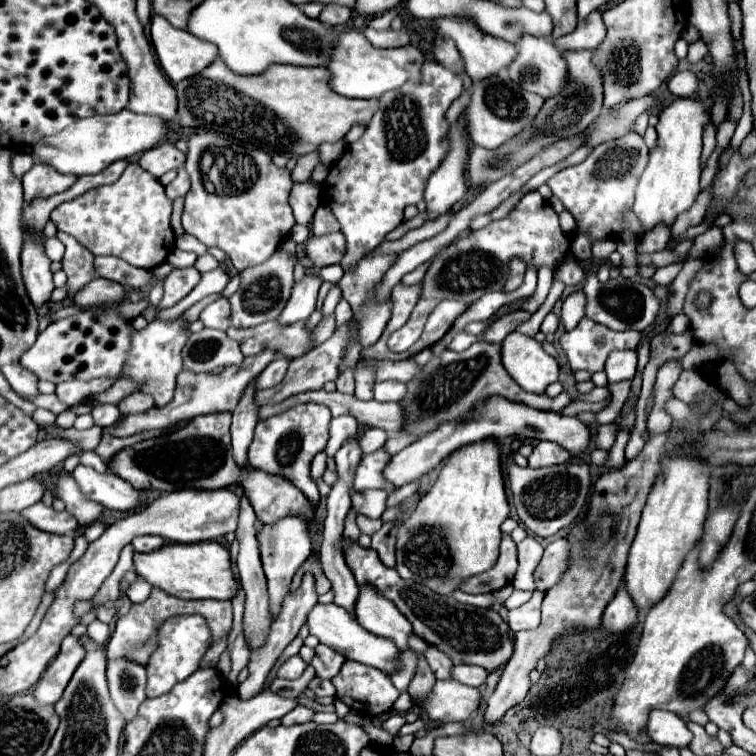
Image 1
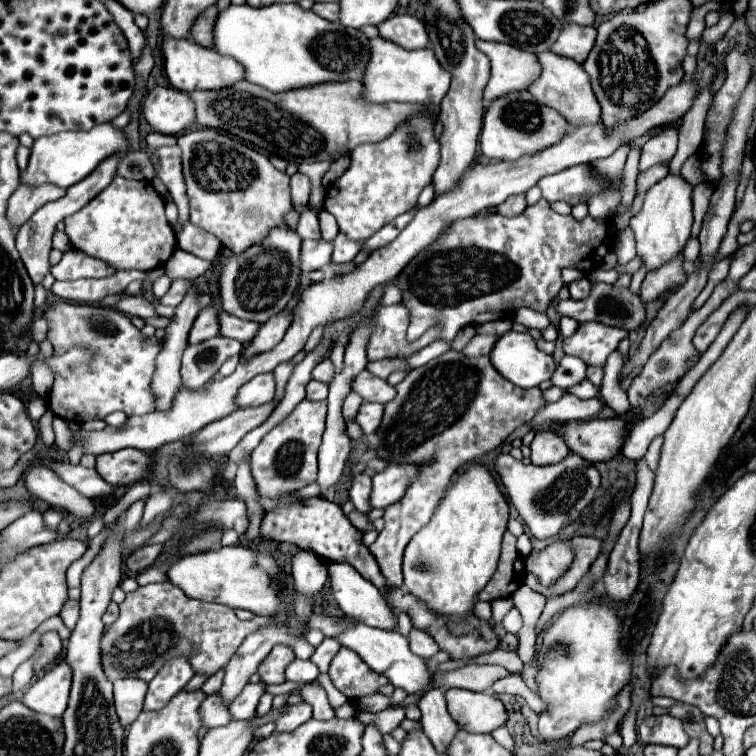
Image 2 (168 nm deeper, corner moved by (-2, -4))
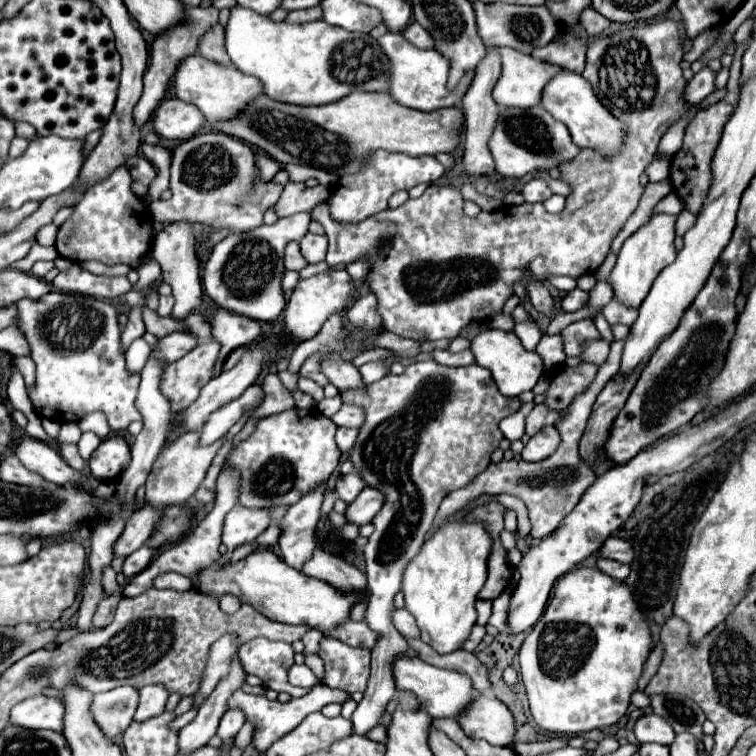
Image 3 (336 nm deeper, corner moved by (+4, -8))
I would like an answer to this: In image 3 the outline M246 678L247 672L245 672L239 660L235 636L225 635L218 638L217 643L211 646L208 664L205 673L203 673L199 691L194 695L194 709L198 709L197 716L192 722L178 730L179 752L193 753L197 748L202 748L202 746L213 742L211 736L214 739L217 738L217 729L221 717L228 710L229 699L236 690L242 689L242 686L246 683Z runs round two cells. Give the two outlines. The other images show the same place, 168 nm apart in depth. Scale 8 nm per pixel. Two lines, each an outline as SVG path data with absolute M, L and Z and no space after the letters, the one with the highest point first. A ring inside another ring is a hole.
M225 635L218 638L217 643L211 646L209 651L209 660L205 673L201 679L199 691L194 695L194 709L204 702L210 696L221 677L227 676L230 670L230 660L232 656L238 655L238 645L233 635Z
M238 655L232 656L230 670L227 676L221 677L217 687L213 689L201 705L195 719L185 727L179 729L179 752L193 753L197 748L213 742L211 736L217 738L217 729L221 717L228 710L229 699L236 690L245 685L247 672L245 672Z

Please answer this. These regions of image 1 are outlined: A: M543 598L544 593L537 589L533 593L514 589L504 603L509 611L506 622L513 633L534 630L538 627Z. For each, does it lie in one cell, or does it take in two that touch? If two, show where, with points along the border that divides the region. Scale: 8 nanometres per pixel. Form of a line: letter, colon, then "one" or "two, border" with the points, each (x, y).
A: two, border (532, 593), (531, 597), (524, 603), (508, 609)

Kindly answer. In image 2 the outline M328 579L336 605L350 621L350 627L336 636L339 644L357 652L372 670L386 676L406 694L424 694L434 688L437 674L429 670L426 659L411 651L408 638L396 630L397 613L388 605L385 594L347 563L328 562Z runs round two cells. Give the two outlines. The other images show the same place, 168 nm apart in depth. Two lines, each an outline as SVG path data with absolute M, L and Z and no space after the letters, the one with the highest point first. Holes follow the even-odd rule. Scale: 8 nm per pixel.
M328 562L328 579L330 580L330 588L336 600L336 605L339 606L349 620L358 620L372 628L383 630L396 629L398 626L397 613L392 611L392 608L388 605L385 594L378 590L375 584L363 578L353 566L347 563Z
M350 619L350 627L347 627L341 635L336 636L336 640L341 645L353 650L366 661L368 666L375 672L387 677L387 680L396 688L404 690L406 694L424 694L434 688L434 680L437 674L429 670L426 659L417 656L411 651L408 638L394 630L383 630L372 628L362 624L358 620Z

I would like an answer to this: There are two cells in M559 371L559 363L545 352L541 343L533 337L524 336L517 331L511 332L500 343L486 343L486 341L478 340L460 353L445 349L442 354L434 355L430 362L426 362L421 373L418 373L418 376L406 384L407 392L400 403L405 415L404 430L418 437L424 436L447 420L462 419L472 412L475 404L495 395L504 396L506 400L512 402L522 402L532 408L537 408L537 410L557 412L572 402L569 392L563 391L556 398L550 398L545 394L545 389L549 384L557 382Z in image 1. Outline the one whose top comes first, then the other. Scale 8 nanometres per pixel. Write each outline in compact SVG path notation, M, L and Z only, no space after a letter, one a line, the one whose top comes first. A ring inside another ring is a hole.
M514 331L506 336L501 343L501 359L503 367L509 373L512 380L516 382L521 389L530 394L544 394L549 384L557 382L559 378L559 363L545 352L541 343L535 338L524 336Z
M482 340L471 344L467 350L460 353L445 349L439 356L434 355L430 362L424 364L421 373L406 385L407 392L400 403L405 415L404 430L418 437L424 436L447 420L462 419L472 412L475 404L489 396L504 396L506 400L522 402L537 410L556 412L572 402L569 392L565 391L556 398L550 398L545 393L525 392L503 367L501 343L486 343Z

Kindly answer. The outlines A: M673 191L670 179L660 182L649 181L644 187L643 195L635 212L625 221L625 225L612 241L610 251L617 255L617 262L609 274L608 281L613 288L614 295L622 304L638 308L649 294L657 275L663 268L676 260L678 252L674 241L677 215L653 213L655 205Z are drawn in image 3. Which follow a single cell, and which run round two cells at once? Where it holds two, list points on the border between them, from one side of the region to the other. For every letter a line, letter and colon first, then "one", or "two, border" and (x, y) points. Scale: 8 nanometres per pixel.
A: two, border (652, 212), (648, 220), (622, 244), (618, 255)

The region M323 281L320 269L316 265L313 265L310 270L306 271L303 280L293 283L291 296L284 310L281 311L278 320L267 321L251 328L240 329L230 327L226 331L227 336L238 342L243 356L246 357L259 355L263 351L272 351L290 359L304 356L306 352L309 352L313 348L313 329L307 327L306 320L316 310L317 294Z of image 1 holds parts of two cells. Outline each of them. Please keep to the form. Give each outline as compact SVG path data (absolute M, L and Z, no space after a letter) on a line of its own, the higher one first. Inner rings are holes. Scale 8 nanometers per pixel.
M313 265L303 280L293 283L291 296L278 317L278 323L287 325L306 321L315 311L317 294L323 284L320 269Z
M275 320L251 328L230 327L226 334L238 342L243 356L246 357L272 351L295 359L313 348L313 329L307 327L306 321L284 325Z

